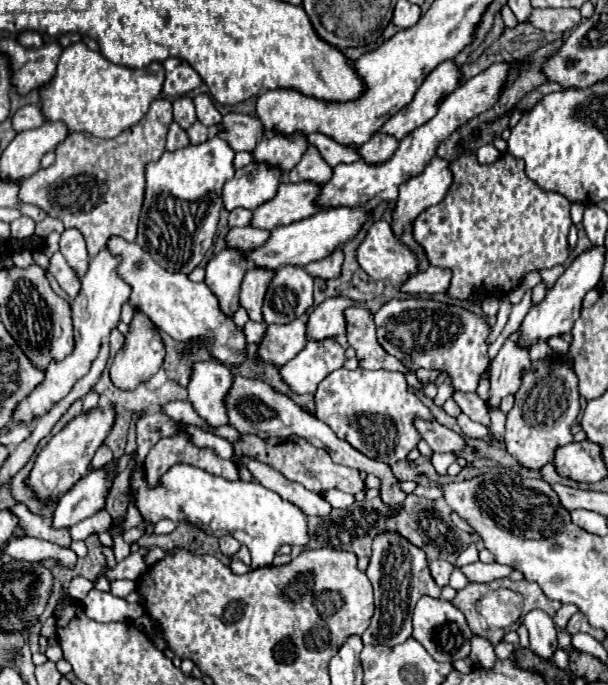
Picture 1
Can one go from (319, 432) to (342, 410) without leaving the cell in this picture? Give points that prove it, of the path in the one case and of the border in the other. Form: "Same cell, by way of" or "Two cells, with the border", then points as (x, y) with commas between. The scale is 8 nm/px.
Two cells, with the border (313, 414), (320, 421), (327, 423), (328, 427), (331, 427), (332, 431), (340, 439), (344, 439), (344, 441), (347, 441), (358, 451)

